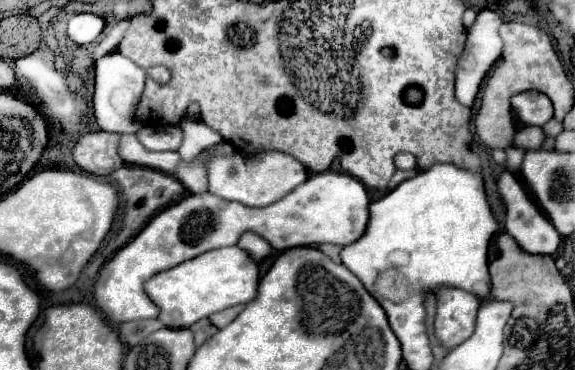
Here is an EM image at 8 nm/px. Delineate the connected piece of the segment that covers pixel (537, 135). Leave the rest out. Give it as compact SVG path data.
M523 126L523 128L519 128L519 132L513 140L513 146L531 150L531 148L539 148L543 142L545 142L545 132L541 126Z

